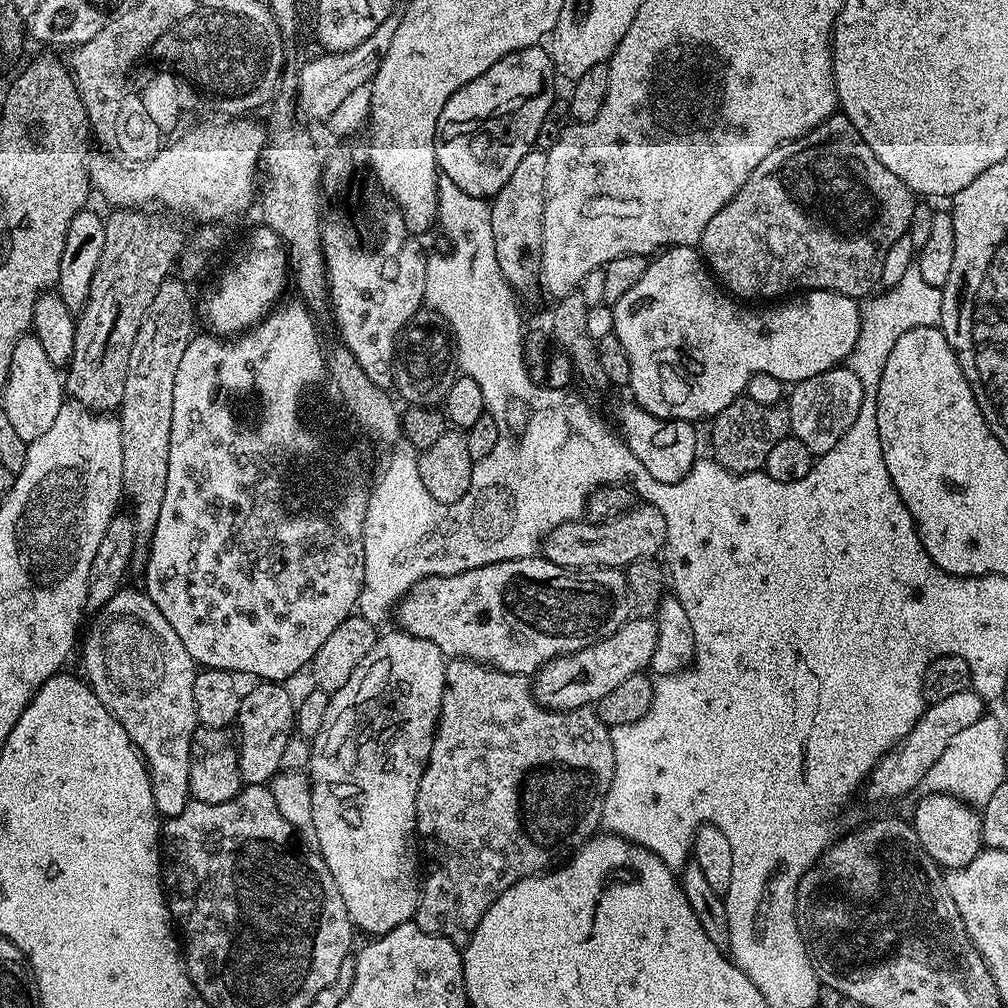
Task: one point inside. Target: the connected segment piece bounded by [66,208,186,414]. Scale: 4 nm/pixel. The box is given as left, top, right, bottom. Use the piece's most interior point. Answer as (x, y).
(140, 249)

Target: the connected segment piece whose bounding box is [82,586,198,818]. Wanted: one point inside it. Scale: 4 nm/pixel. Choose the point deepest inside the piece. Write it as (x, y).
(136, 665)

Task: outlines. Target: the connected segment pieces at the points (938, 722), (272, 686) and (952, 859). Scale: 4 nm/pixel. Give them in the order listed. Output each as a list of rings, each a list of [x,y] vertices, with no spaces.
[[[966,691],[962,694],[954,694],[951,698],[942,698],[942,702],[934,702],[925,707],[918,722],[910,730],[910,734],[899,745],[887,752],[882,759],[873,766],[868,773],[866,788],[869,788],[878,799],[892,800],[895,796],[904,796],[917,787],[921,787],[924,776],[934,766],[938,758],[942,758],[946,750],[948,740],[957,732],[978,722],[985,715],[985,697],[977,692]]]
[[[256,682],[249,692],[240,698],[240,709],[236,715],[235,727],[238,732],[238,768],[240,779],[245,785],[267,785],[277,772],[281,771],[282,754],[286,744],[294,735],[296,704],[280,682]]]
[[[942,792],[924,794],[910,815],[910,823],[918,834],[918,842],[922,842],[922,850],[926,850],[928,857],[939,864],[941,869],[970,866],[970,862],[974,862],[974,858],[984,848],[980,812],[956,796]]]

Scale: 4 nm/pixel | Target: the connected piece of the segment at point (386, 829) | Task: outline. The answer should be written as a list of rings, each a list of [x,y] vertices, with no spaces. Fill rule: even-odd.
[[[395,630],[389,636],[381,635],[376,641],[374,650],[370,650],[370,654],[366,654],[366,658],[362,658],[362,662],[358,666],[358,670],[354,670],[354,674],[350,674],[350,682],[346,682],[346,686],[342,686],[342,690],[331,693],[328,709],[326,710],[326,722],[322,722],[322,730],[318,732],[315,740],[311,741],[311,760],[308,764],[307,771],[310,773],[312,781],[312,805],[314,806],[314,830],[316,831],[315,847],[318,849],[320,856],[326,862],[326,866],[330,870],[330,874],[334,874],[334,882],[338,882],[338,894],[342,894],[342,902],[346,902],[346,910],[348,917],[352,919],[353,925],[357,929],[360,928],[364,932],[369,932],[369,937],[375,938],[386,934],[390,930],[394,930],[394,926],[399,924],[409,923],[416,915],[416,905],[420,902],[420,890],[422,887],[421,877],[418,875],[418,868],[416,872],[416,860],[418,864],[418,852],[412,849],[412,840],[414,844],[414,837],[416,836],[416,795],[418,794],[418,782],[422,782],[422,774],[426,762],[430,758],[430,750],[432,749],[432,740],[436,736],[436,721],[440,718],[440,707],[442,706],[442,698],[444,697],[444,665],[446,657],[442,654],[442,650],[438,650],[438,646],[434,646],[434,642],[426,642],[417,636],[411,636],[409,632],[403,630]]]

